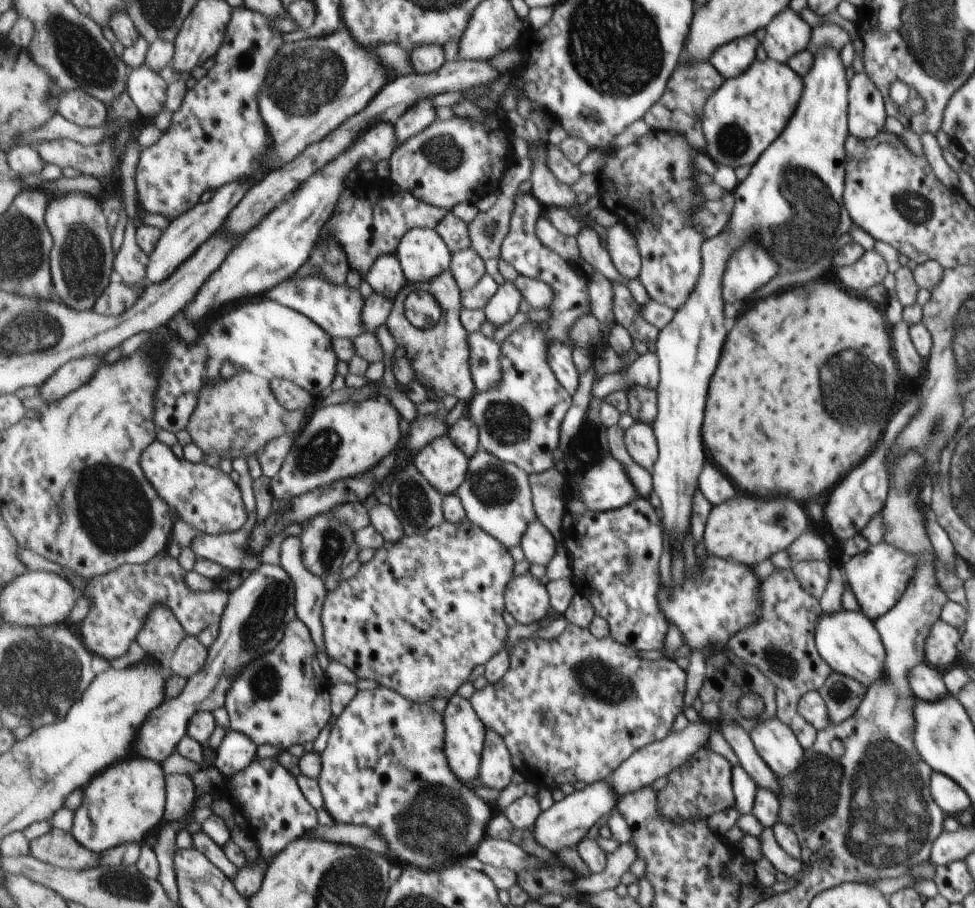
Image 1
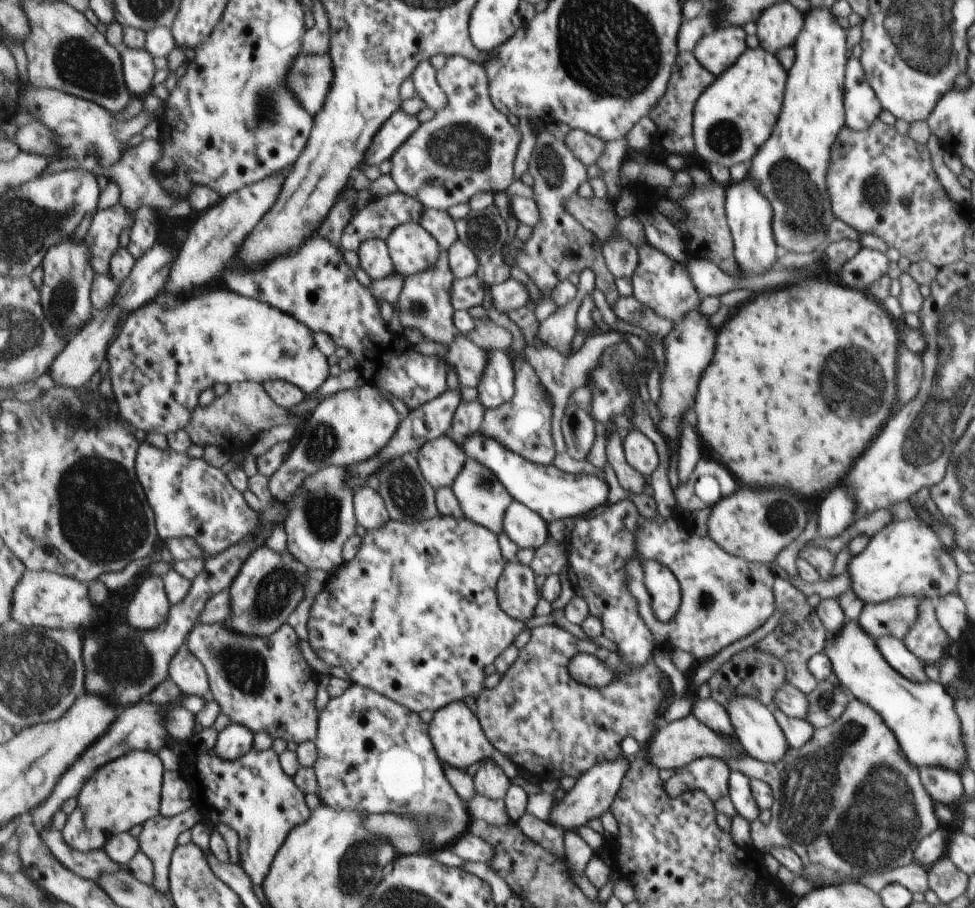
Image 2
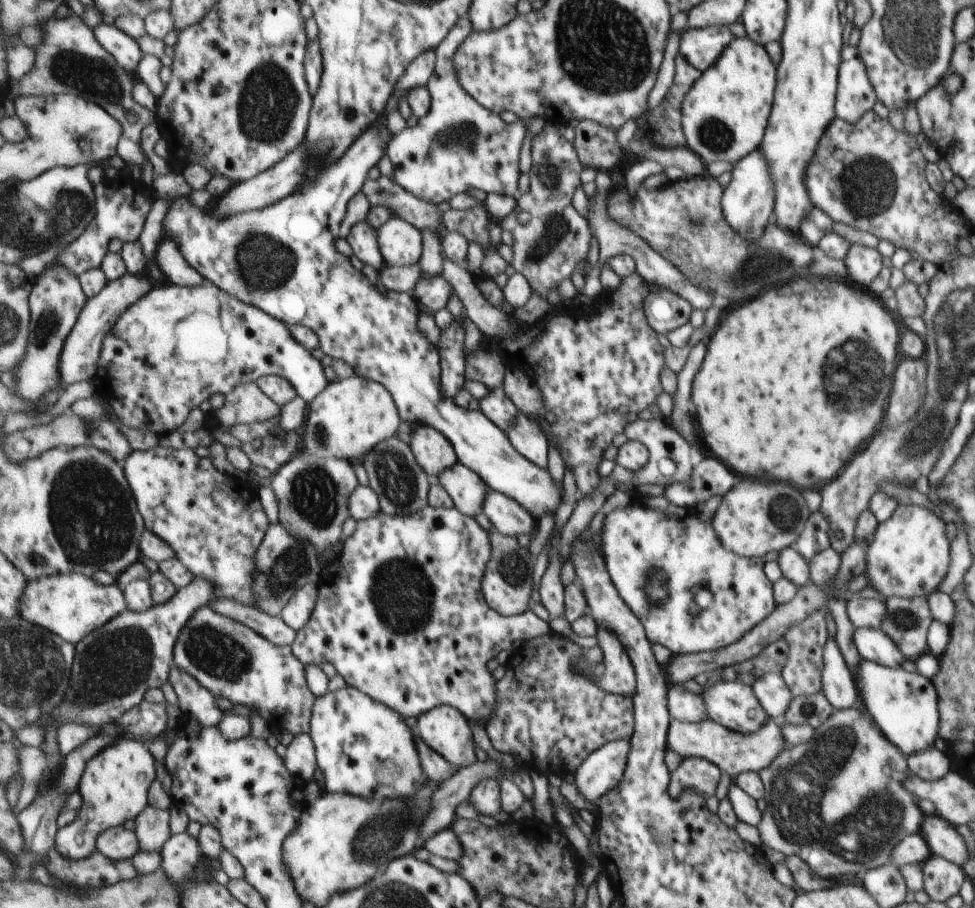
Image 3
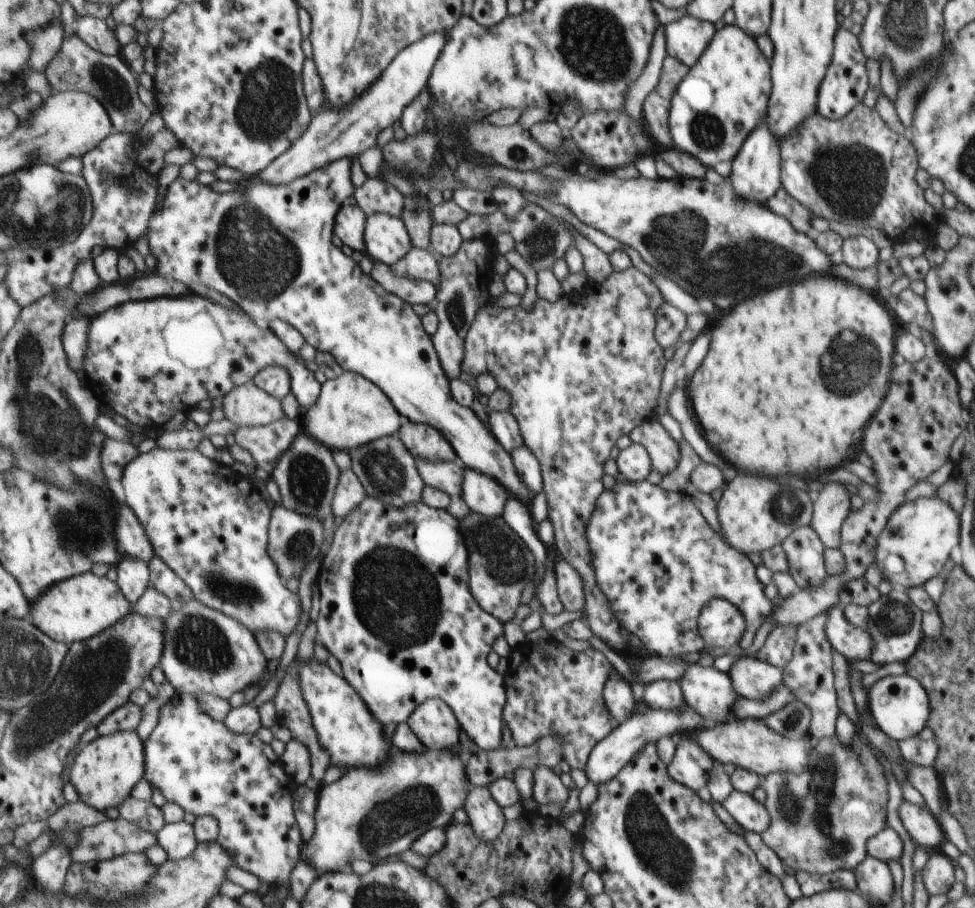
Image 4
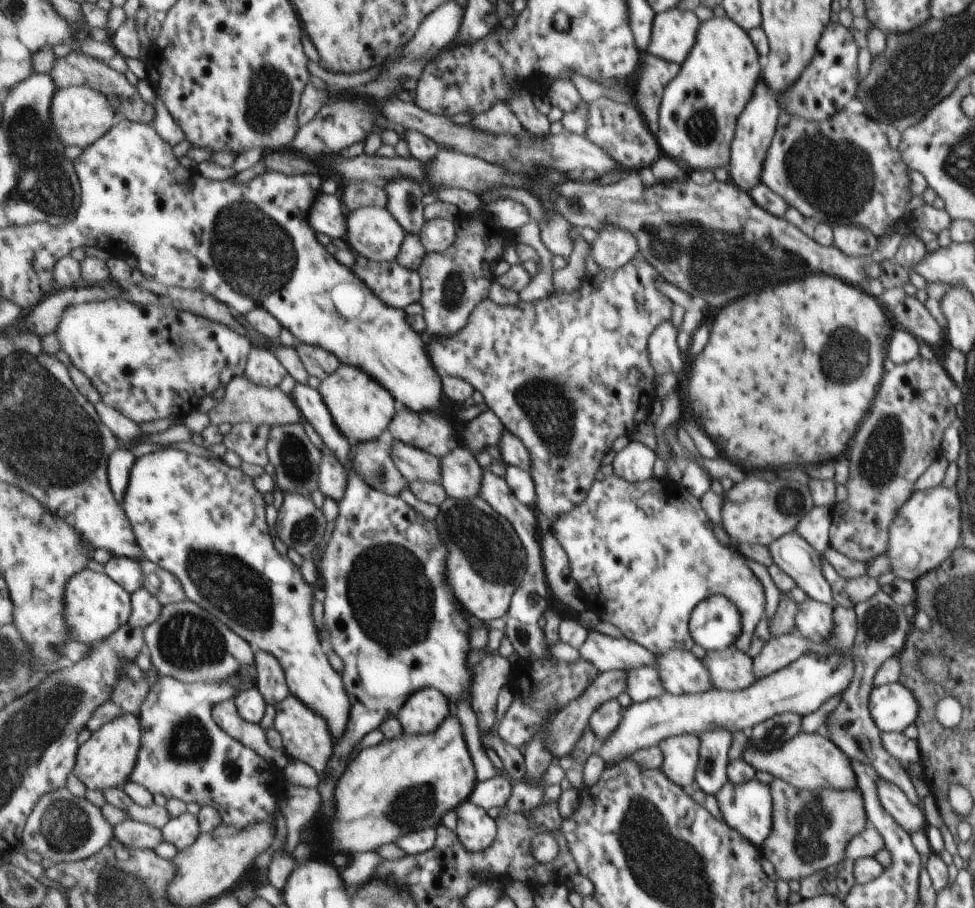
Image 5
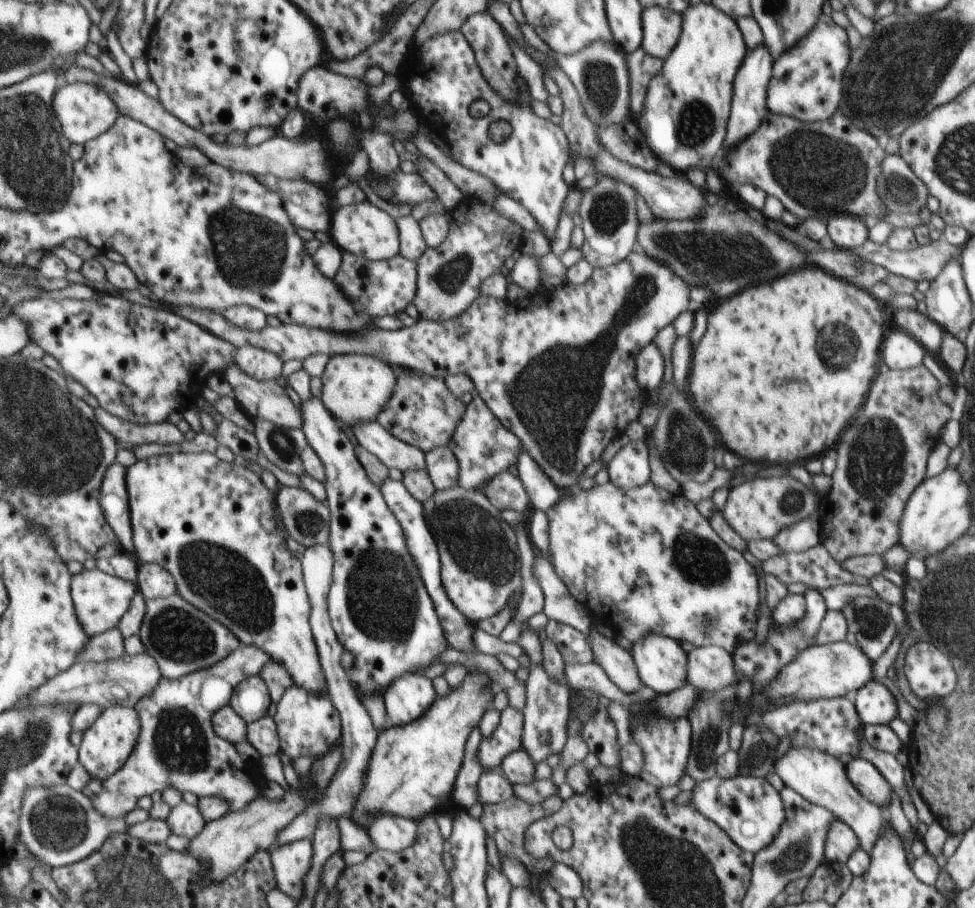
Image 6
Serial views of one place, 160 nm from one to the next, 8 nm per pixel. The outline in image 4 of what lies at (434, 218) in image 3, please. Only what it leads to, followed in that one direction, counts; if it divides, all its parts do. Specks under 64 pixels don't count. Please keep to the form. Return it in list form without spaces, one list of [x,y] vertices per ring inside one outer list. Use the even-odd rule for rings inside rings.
[[[384,177],[368,178],[361,187],[356,188],[354,197],[368,216],[386,213],[401,217],[405,210],[404,195]]]

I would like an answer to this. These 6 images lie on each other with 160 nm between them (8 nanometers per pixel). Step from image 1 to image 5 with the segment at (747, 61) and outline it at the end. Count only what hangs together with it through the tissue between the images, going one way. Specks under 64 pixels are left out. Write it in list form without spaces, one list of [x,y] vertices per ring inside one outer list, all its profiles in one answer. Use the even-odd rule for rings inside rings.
[[[673,8],[655,13],[646,53],[677,65],[686,61],[701,28],[693,12]]]

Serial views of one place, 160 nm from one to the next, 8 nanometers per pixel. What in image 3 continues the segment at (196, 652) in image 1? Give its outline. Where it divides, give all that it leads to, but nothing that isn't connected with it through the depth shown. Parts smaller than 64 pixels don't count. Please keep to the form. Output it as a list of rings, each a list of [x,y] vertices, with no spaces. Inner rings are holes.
[[[177,664],[170,670],[170,684],[178,697],[179,708],[184,716],[193,716],[203,726],[220,726],[225,712],[217,706],[215,697],[201,682],[179,670]]]

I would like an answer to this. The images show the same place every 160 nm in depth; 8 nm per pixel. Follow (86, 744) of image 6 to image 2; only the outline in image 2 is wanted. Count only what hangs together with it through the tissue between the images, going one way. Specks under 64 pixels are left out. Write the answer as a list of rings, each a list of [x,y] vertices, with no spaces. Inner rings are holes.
[[[131,752],[97,770],[95,778],[91,778],[83,788],[77,799],[77,809],[62,829],[65,842],[79,852],[104,849],[115,834],[127,833],[160,815],[165,775],[161,758],[153,752]]]

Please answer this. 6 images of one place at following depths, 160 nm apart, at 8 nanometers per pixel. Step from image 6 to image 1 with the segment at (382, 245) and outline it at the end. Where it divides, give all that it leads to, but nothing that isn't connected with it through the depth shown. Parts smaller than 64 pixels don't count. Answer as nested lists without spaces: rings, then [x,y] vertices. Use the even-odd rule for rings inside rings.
[[[411,229],[395,254],[409,282],[429,282],[452,268],[453,252],[435,229]]]

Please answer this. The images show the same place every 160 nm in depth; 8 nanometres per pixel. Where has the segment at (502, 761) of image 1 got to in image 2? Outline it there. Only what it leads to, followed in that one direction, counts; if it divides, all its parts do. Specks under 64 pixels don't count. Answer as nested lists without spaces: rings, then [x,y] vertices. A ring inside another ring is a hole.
[[[487,759],[478,768],[474,781],[477,794],[485,798],[493,798],[493,800],[505,799],[512,785],[509,776],[503,772],[503,767],[498,766],[493,759]]]

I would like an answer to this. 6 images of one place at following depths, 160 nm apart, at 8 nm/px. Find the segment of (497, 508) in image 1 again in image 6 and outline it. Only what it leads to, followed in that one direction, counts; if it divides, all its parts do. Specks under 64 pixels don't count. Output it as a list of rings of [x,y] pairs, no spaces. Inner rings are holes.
[[[377,421],[360,423],[352,431],[358,442],[388,468],[398,469],[402,474],[427,470],[426,453],[423,450],[401,441]]]

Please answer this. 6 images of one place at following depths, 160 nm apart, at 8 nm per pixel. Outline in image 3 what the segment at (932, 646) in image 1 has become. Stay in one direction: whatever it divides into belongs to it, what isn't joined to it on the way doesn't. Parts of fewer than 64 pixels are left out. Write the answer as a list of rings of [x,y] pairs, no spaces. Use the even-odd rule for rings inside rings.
[[[891,596],[885,598],[886,617],[883,618],[882,625],[877,626],[883,634],[887,634],[898,647],[899,654],[905,660],[915,659],[925,652],[925,630],[929,628],[933,616],[930,614],[929,604],[925,597],[900,598]]]

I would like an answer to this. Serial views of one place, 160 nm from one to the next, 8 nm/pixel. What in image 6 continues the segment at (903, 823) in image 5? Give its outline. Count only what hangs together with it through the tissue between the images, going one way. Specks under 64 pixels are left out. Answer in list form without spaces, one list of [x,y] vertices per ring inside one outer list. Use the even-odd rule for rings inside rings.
[[[854,758],[845,764],[846,776],[867,800],[886,809],[891,798],[891,786],[886,779],[865,760]]]

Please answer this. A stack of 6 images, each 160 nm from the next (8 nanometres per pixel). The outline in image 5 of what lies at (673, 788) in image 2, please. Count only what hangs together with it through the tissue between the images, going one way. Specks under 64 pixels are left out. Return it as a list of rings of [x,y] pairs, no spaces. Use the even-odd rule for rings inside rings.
[[[679,734],[659,742],[657,748],[661,750],[661,765],[658,767],[662,774],[675,785],[683,789],[690,789],[697,773],[698,755],[701,740],[695,734]]]

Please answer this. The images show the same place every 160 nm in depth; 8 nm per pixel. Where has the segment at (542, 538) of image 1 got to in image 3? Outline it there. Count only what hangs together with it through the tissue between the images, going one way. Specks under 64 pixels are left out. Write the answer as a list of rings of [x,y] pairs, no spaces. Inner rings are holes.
[[[491,488],[487,492],[483,514],[496,530],[514,538],[535,534],[536,519],[519,502]]]

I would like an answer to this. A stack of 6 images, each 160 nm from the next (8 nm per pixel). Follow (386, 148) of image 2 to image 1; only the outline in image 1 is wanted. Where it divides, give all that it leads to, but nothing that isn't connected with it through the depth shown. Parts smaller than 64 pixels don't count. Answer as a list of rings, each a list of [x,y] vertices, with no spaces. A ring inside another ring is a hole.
[[[435,97],[425,98],[425,100],[418,102],[396,122],[399,144],[416,137],[438,119],[437,110],[435,110],[436,104],[432,98]]]

